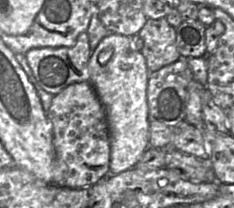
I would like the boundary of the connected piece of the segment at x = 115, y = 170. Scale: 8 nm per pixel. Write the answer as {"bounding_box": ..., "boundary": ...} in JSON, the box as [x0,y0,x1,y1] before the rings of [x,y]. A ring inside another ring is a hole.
{"bounding_box":[89,33,150,175],"boundary":[[[109,33],[91,53],[89,59],[89,82],[93,86],[106,114],[110,138],[110,173],[119,175],[136,166],[149,147],[149,114],[147,104],[147,85],[150,72],[145,57],[135,50],[128,36]]]}

